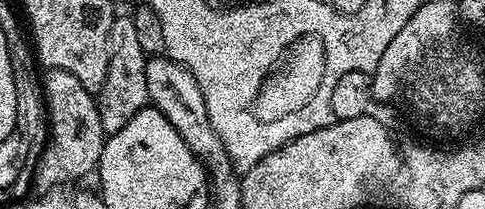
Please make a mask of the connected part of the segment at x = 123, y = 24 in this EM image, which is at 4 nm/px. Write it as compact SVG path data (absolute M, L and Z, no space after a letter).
M115 16L110 34L108 35L110 48L110 62L108 75L104 79L102 88L97 90L98 114L102 132L109 135L120 131L138 109L147 108L150 96L148 95L148 79L146 78L147 53L140 47L140 38L136 36L136 23L133 16Z

